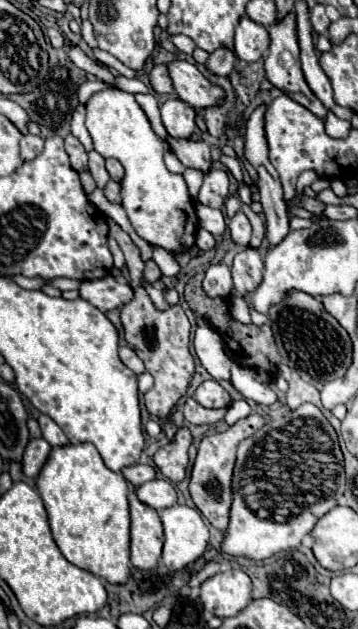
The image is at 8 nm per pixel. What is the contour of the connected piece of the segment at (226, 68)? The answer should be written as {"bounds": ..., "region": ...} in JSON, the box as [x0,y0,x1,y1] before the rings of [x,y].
{"bounds":[205,48,235,76],"region":[[[219,48],[209,56],[209,62],[205,66],[211,74],[229,76],[233,72],[233,64],[235,64],[235,54],[225,50],[225,48]]]}

